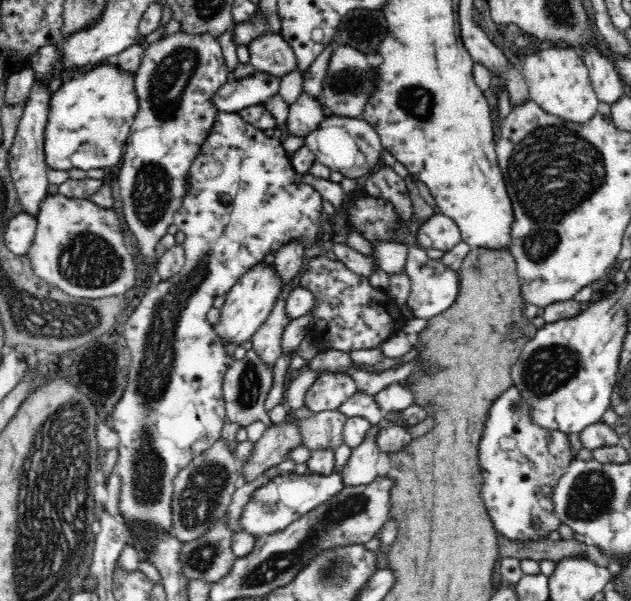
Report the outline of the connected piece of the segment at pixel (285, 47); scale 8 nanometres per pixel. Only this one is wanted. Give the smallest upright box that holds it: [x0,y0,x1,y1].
[247,33,297,79]

